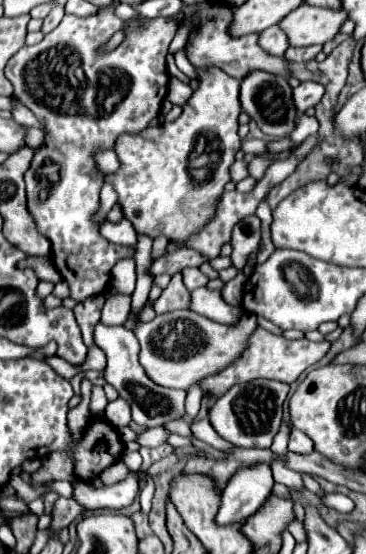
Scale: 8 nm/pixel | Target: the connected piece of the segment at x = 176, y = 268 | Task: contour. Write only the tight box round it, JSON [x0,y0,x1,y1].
[150,248,204,276]

